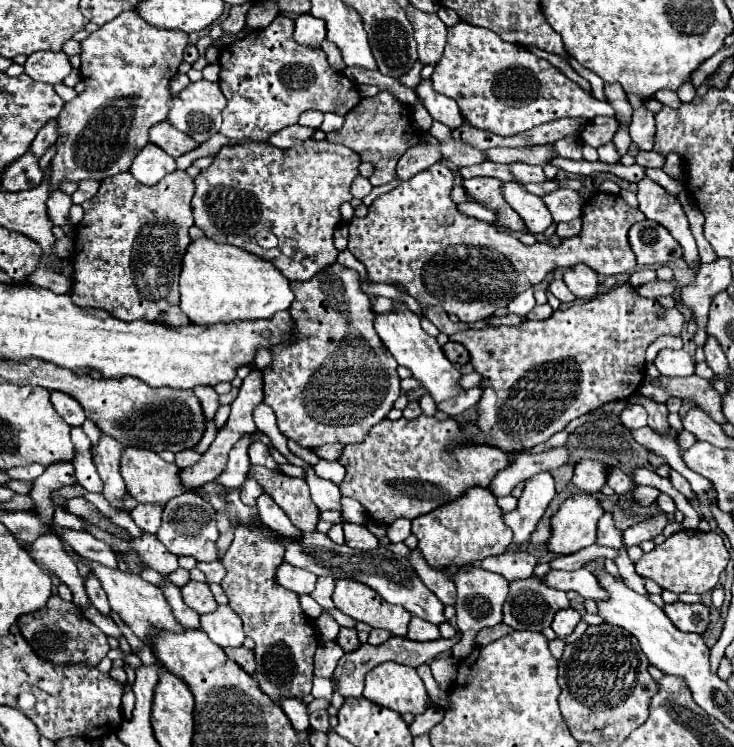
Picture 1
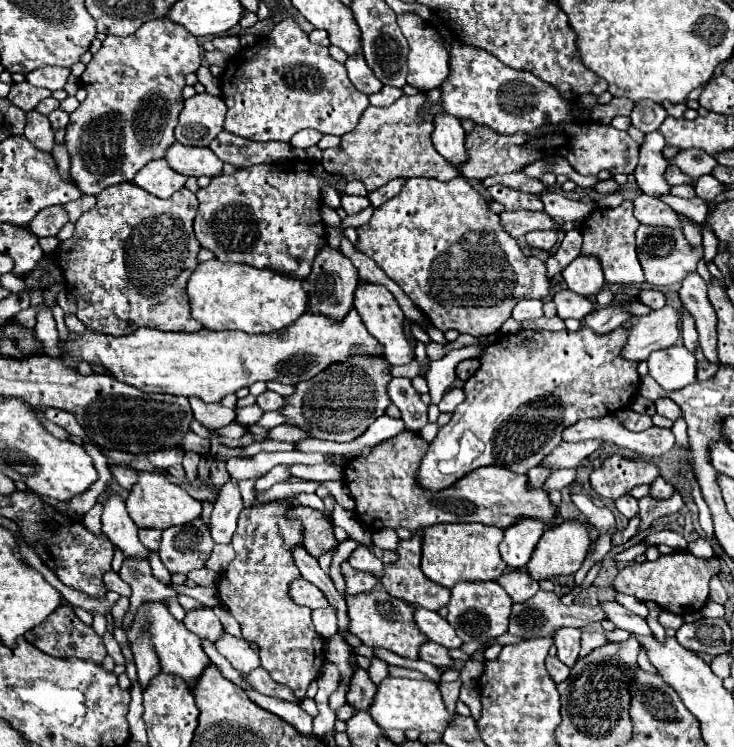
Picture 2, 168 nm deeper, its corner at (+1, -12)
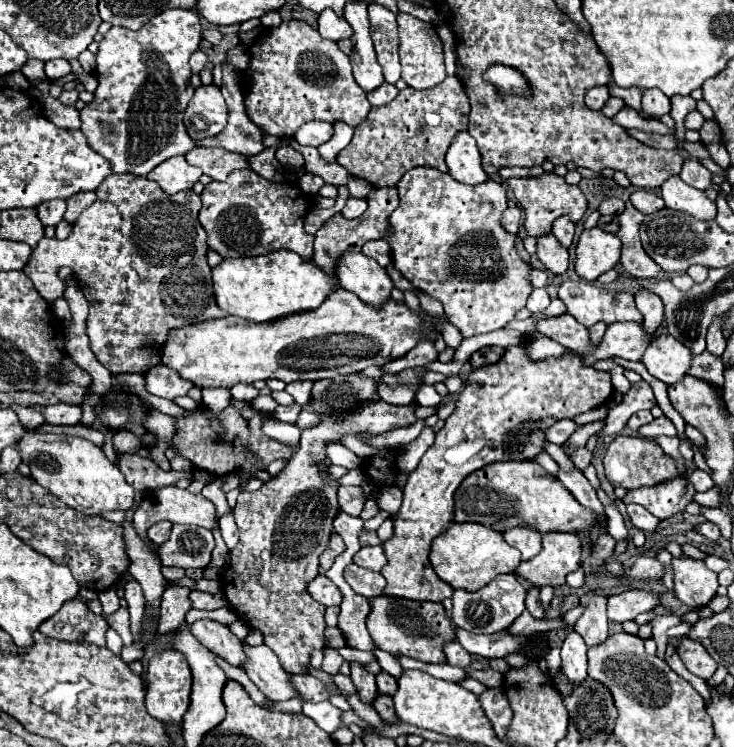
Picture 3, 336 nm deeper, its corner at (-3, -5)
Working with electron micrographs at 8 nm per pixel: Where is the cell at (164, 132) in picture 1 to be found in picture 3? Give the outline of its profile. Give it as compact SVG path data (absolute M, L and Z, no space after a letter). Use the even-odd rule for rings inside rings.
M195 145L185 159L199 167L205 175L209 175L215 181L223 181L233 169L245 169L247 167L247 159L239 157L237 153L229 153L225 149L219 147L199 147Z

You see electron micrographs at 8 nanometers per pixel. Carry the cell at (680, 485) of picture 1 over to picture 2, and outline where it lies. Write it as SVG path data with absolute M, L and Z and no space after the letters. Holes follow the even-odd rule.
M661 476L649 486L649 496L651 496L651 498L657 498L657 500L667 500L667 498L673 496L673 492L675 492L673 484L667 482L667 480L661 478Z

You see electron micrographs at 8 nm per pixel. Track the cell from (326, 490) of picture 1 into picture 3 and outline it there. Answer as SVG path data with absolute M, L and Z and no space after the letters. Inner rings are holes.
M379 648L373 651L383 671L387 671L390 675L393 675L396 679L403 673L403 669L395 657Z

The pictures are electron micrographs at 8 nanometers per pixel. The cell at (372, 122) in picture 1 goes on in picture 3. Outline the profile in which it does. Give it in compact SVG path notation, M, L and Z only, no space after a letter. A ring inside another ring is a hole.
M445 77L445 81L439 83L437 87L423 89L423 91L405 87L403 91L399 91L399 95L391 103L373 107L369 111L367 119L355 127L353 141L337 155L337 163L345 167L351 175L369 181L373 187L397 185L399 177L403 177L407 169L413 169L419 165L447 171L447 165L445 165L447 145L451 143L451 137L455 137L459 129L467 127L467 113L469 113L469 99L463 93L463 85L457 77Z

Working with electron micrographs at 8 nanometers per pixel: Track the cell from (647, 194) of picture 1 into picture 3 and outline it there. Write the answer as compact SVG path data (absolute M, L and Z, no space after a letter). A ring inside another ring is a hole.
M637 189L633 195L631 195L631 203L641 211L641 213L655 213L655 211L659 211L659 209L663 209L665 207L665 203L663 203L663 199L657 195L657 193L653 193L653 191L649 191L649 189Z

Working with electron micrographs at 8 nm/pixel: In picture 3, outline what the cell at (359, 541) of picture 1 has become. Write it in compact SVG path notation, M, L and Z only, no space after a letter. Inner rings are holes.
M377 545L377 547L361 547L355 557L353 557L353 563L365 567L365 569L371 569L371 571L381 571L383 565L387 563L385 559L385 553L383 553L383 547Z

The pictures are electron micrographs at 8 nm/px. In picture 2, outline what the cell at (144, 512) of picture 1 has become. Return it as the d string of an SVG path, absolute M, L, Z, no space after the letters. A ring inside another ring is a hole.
M139 530L139 540L149 548L149 550L157 550L159 548L159 542L161 542L161 530Z

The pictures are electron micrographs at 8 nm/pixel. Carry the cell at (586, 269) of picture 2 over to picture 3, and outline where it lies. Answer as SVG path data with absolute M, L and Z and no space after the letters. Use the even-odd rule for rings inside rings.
M599 227L585 229L575 247L575 271L585 281L595 281L619 263L621 241Z

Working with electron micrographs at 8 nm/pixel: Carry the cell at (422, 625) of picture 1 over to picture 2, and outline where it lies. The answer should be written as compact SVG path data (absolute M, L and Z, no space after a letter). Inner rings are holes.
M423 644L421 646L421 660L427 660L439 668L451 668L453 666L453 658L449 656L449 650L443 648L441 644Z

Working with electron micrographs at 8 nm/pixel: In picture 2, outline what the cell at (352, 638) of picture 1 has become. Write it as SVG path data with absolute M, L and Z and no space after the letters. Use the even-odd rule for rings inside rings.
M357 668L353 678L351 678L351 688L347 692L347 702L351 706L355 706L357 710L367 712L367 708L371 708L371 700L375 696L375 684L371 682L369 674L363 668Z

